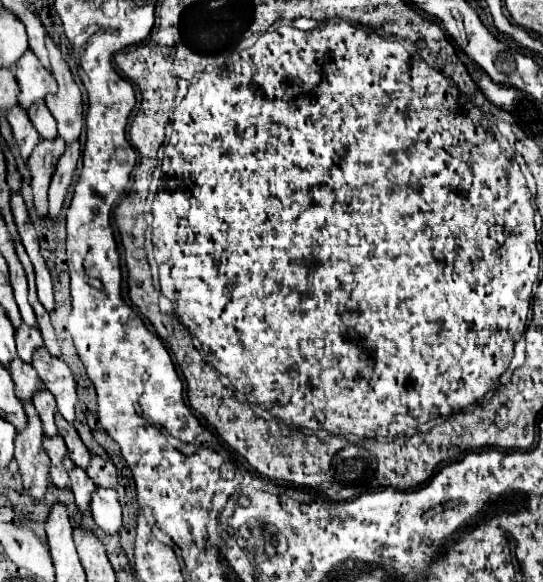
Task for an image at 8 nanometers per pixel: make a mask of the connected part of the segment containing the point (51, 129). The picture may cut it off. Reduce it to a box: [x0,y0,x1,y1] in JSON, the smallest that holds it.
[28,100,58,140]

